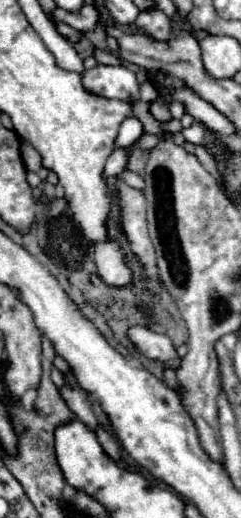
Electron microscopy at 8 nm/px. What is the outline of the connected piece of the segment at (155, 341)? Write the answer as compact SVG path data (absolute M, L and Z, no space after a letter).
M131 327L129 329L129 339L135 343L137 351L143 353L145 357L151 359L159 359L161 363L165 363L167 367L179 367L179 357L177 351L173 347L173 343L159 333L153 333L145 327Z

